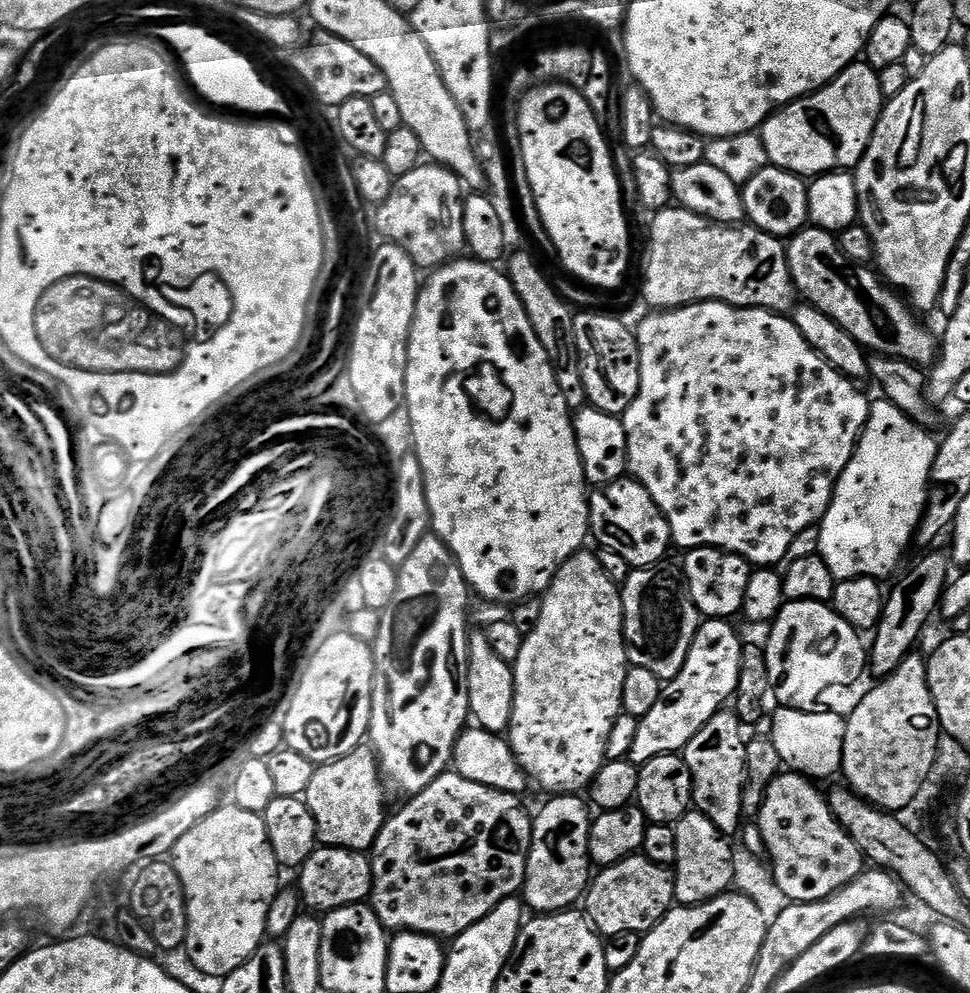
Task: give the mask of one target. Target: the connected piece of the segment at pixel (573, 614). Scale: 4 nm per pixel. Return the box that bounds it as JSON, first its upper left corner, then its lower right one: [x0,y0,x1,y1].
[506,550,630,794]

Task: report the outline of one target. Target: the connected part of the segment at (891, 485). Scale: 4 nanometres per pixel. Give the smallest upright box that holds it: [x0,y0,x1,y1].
[818,398,938,582]

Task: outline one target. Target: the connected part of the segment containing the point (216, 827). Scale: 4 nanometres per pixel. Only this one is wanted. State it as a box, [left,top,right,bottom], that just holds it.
[170,802,282,976]

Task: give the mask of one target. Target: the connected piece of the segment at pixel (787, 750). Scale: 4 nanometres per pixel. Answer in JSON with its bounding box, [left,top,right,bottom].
[768,706,847,780]

